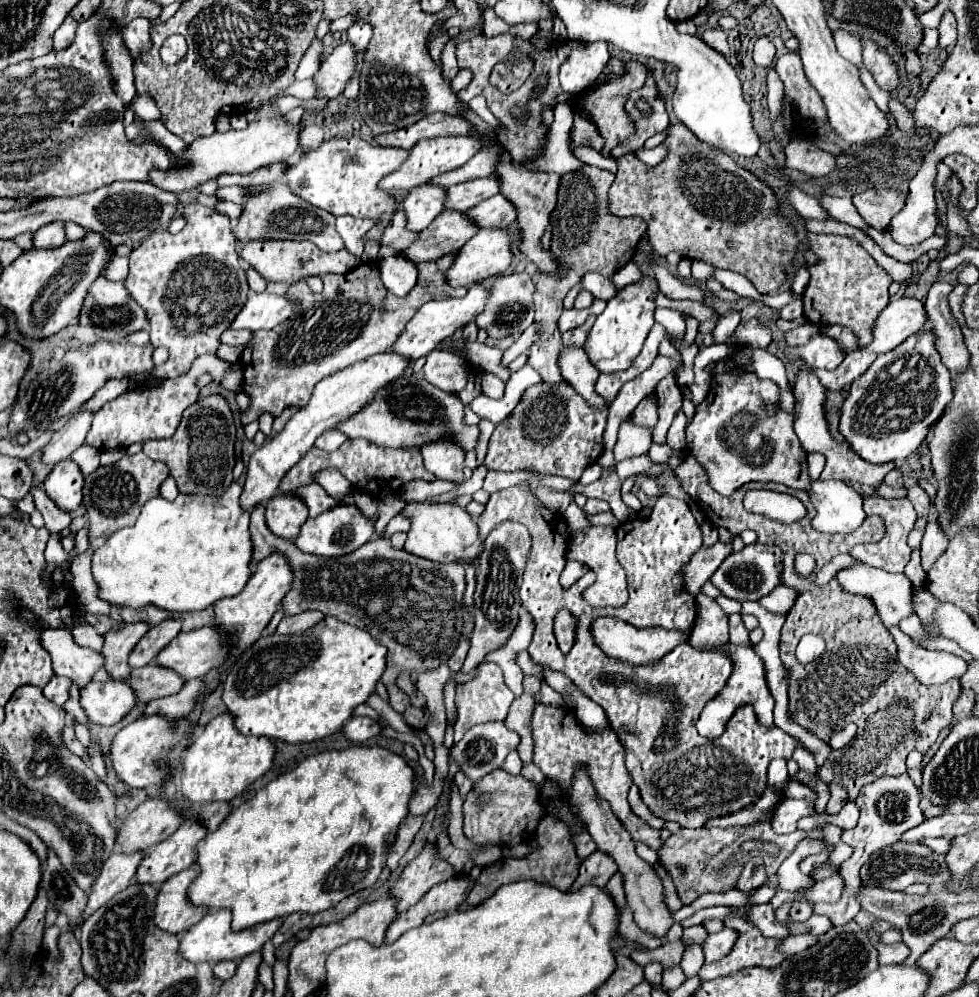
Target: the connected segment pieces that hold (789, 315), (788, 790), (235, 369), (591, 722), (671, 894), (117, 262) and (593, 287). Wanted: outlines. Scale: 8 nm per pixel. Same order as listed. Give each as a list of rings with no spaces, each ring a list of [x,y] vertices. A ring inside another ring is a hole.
[[[794,295],[794,299],[780,309],[780,317],[782,319],[796,319],[796,317],[802,317],[802,297],[800,295]]]
[[[786,783],[786,787],[784,787],[784,793],[788,795],[788,797],[806,797],[806,799],[810,799],[812,803],[816,803],[816,793],[814,791],[810,791],[806,785],[802,785],[802,783]]]
[[[232,365],[232,369],[220,381],[220,385],[226,391],[234,391],[234,393],[238,393],[242,389],[242,383],[244,383],[244,377],[242,377],[242,367],[240,365]]]
[[[570,693],[570,695],[574,695],[574,701],[576,701],[576,717],[578,717],[578,721],[580,721],[582,725],[586,725],[586,727],[590,727],[590,729],[610,727],[600,705],[596,705],[594,701],[590,701],[590,699],[584,697],[582,693]]]
[[[658,864],[654,865],[654,869],[657,871],[657,873],[662,879],[665,904],[667,905],[670,911],[678,911],[678,909],[682,908],[682,902],[678,897],[675,886],[673,886],[674,884],[671,877],[668,874],[666,874],[665,869],[659,866]]]
[[[116,254],[112,255],[112,257],[101,276],[108,279],[108,281],[126,281],[129,273],[129,257],[122,257]]]
[[[588,273],[582,279],[582,287],[586,291],[590,291],[596,299],[602,299],[602,301],[610,301],[612,297],[618,295],[618,287],[612,283],[612,279],[608,279],[600,273]]]

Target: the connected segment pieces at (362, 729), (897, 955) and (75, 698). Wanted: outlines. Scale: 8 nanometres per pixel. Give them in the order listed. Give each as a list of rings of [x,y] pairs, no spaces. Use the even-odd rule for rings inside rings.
[[[354,717],[350,721],[346,721],[346,725],[342,727],[344,737],[350,743],[364,743],[370,737],[376,737],[380,733],[380,725],[376,721],[372,721],[370,717]]]
[[[868,931],[868,935],[872,937],[874,945],[880,949],[880,965],[898,965],[902,963],[908,955],[910,955],[910,949],[904,945],[904,943],[894,943],[894,945],[882,945],[878,941],[878,933],[874,931]]]
[[[74,683],[70,685],[68,701],[64,703],[64,711],[66,711],[68,715],[74,715],[74,719],[76,719],[78,723],[88,725],[86,717],[82,717],[82,707],[80,707],[80,689],[78,689],[78,685],[74,685]]]

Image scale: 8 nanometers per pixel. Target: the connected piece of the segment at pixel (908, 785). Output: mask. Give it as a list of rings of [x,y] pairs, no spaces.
[[[908,773],[898,775],[898,777],[884,775],[884,777],[878,777],[872,783],[864,785],[862,793],[856,797],[856,805],[860,807],[860,821],[854,829],[842,833],[842,841],[854,849],[850,859],[846,859],[840,865],[842,869],[838,871],[844,881],[842,899],[838,903],[814,903],[814,914],[828,915],[832,925],[836,925],[836,927],[846,925],[860,911],[860,901],[856,899],[856,895],[862,889],[862,881],[860,881],[858,873],[860,873],[860,867],[866,861],[866,857],[870,857],[870,853],[874,853],[876,849],[880,849],[884,845],[892,845],[894,841],[898,841],[902,837],[902,833],[906,833],[908,829],[912,829],[924,821],[918,789],[912,783],[912,779],[908,777]]]

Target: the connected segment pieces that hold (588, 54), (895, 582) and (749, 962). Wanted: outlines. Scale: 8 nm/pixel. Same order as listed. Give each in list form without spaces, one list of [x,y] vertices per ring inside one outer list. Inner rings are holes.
[[[604,41],[586,43],[584,49],[574,49],[568,61],[560,67],[560,85],[564,91],[588,89],[600,71],[606,67],[608,47]]]
[[[854,563],[852,567],[840,569],[834,577],[840,583],[842,591],[846,591],[850,595],[868,597],[874,603],[876,613],[878,613],[878,617],[882,619],[882,623],[886,627],[898,625],[902,617],[906,617],[906,615],[910,615],[914,611],[912,609],[912,583],[904,573],[886,573],[886,571],[874,569],[874,567],[866,565],[866,563]]]
[[[730,913],[730,915],[726,915],[726,917],[724,917],[724,927],[730,927],[730,929],[738,931],[738,939],[736,939],[732,951],[730,951],[724,959],[702,965],[702,969],[698,971],[698,977],[700,977],[702,981],[714,979],[714,977],[720,977],[720,975],[726,975],[726,973],[736,973],[738,969],[744,969],[744,967],[776,969],[784,959],[788,959],[786,955],[782,955],[782,953],[778,951],[778,945],[782,943],[782,937],[764,937],[764,935],[760,933],[760,929],[758,929],[754,923],[746,921],[740,913]]]

